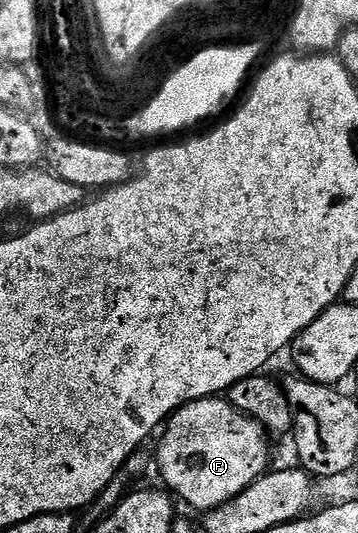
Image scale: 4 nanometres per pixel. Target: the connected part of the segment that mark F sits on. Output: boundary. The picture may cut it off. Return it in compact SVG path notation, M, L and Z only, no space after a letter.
M224 397L188 402L164 423L164 430L165 435L157 446L155 466L161 469L161 478L166 482L164 485L178 499L181 497L187 505L200 512L227 504L270 469L270 435L257 421L248 418Z

